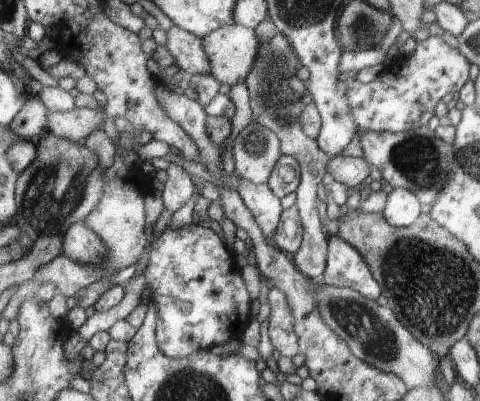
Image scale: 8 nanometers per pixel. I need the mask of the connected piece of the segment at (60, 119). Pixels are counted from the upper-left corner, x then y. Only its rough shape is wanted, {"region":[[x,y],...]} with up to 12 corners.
{"region":[[104,111],[49,112],[47,132],[75,143],[107,123]]}

